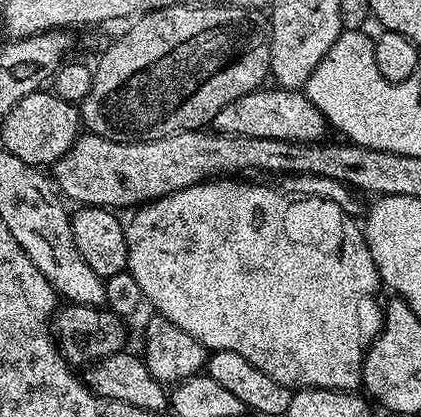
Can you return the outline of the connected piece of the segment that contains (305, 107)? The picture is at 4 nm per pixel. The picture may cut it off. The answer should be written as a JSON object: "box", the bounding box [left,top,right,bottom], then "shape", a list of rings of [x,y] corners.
{"box":[212,86,327,144],"shape":[[[262,86],[256,92],[243,94],[243,98],[235,98],[235,102],[227,102],[227,106],[215,114],[212,127],[228,136],[275,138],[296,144],[316,144],[326,139],[327,121],[325,115],[307,99],[304,91]]]}

